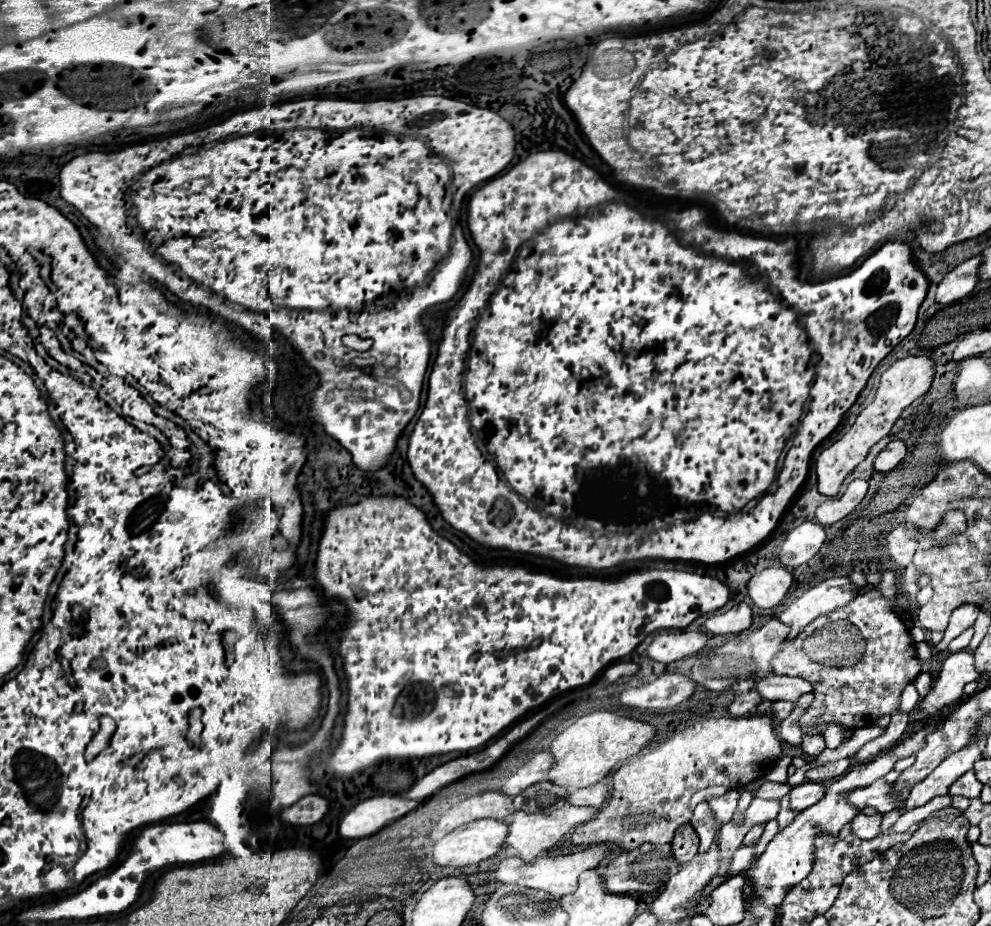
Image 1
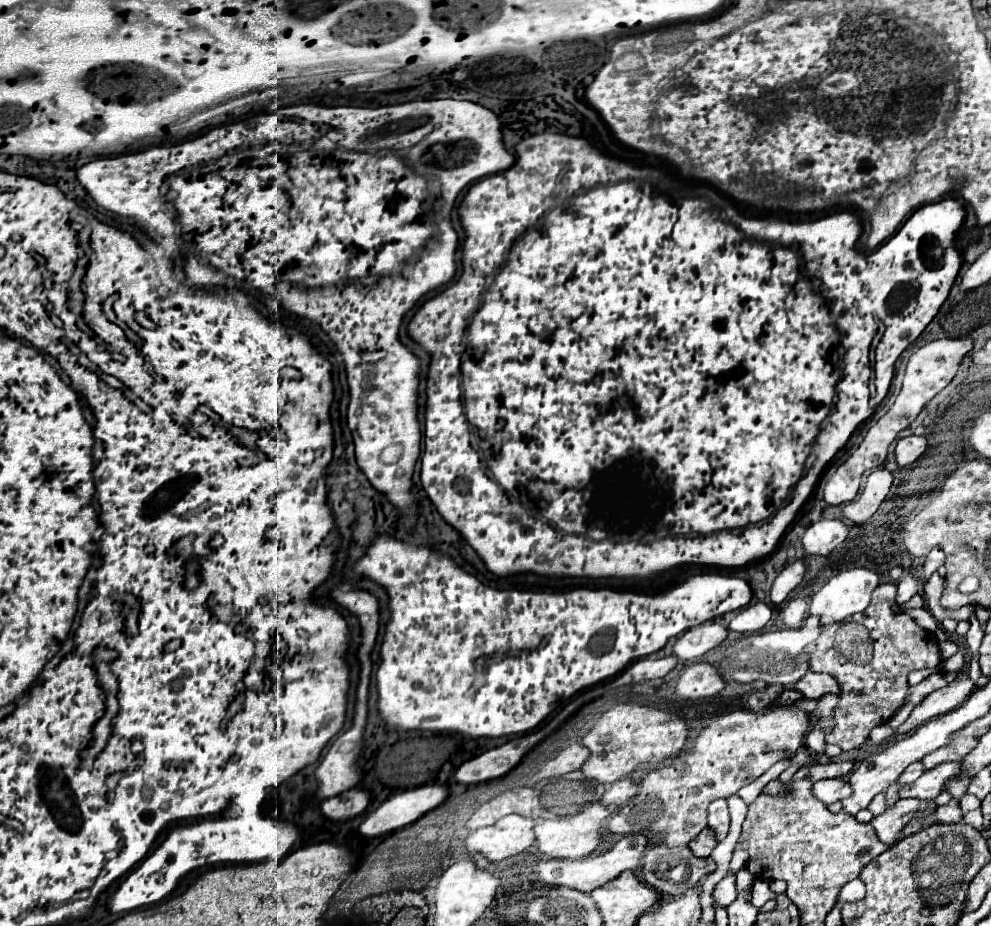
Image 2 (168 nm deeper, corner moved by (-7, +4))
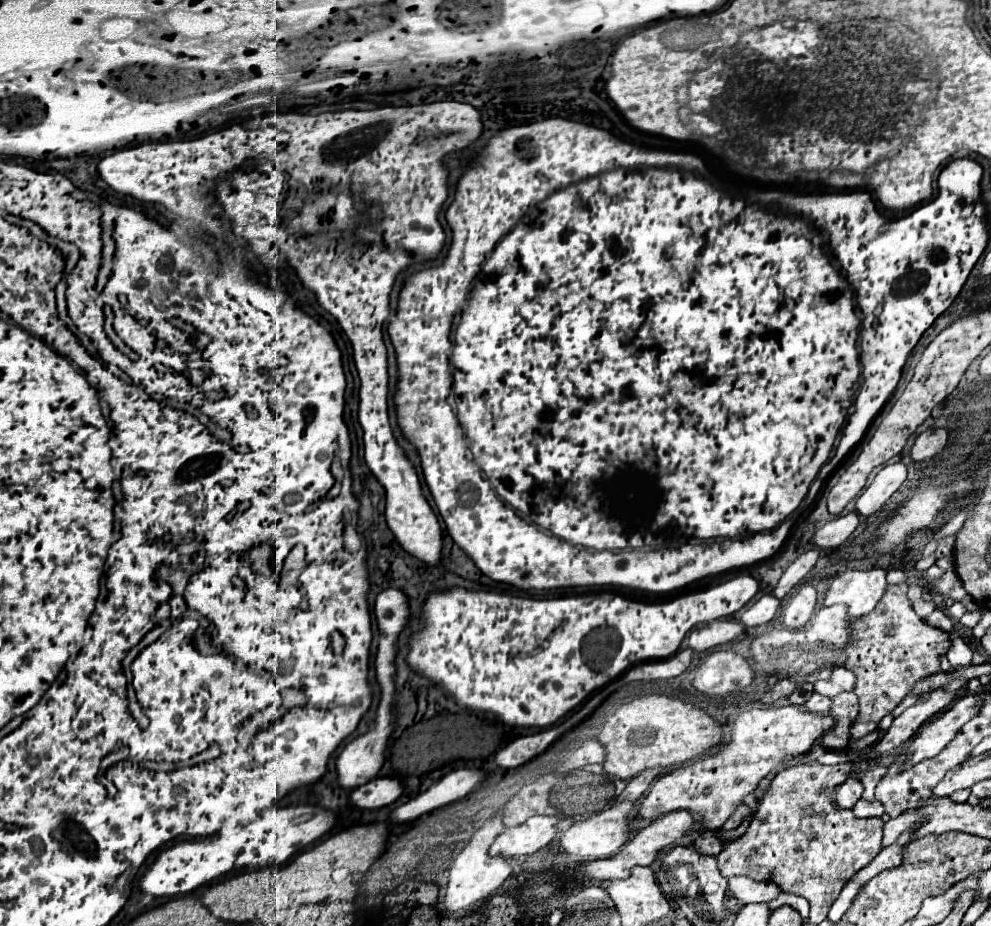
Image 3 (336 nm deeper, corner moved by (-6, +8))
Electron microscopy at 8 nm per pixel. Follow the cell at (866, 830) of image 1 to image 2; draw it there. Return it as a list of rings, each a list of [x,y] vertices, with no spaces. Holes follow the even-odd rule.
[[[899,799],[893,807],[887,807],[881,815],[873,817],[871,825],[877,833],[877,837],[883,843],[895,843],[899,841],[901,829],[913,819],[913,817],[925,817],[927,813],[933,813],[935,805],[933,801],[915,801],[915,799]]]

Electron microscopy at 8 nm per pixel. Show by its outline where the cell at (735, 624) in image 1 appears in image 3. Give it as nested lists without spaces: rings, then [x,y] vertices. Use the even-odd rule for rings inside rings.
[[[762,595],[754,605],[750,605],[744,613],[742,613],[742,623],[746,627],[756,627],[756,625],[764,625],[768,621],[772,621],[772,617],[776,615],[780,607],[780,599],[776,599],[774,595]]]

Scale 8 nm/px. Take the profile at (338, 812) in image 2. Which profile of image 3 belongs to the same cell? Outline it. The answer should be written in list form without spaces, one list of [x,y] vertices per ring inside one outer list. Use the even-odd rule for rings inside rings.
[[[376,777],[358,789],[352,791],[350,799],[354,805],[362,809],[378,809],[392,805],[396,799],[400,799],[404,787],[398,783],[398,779],[388,779],[388,777]]]

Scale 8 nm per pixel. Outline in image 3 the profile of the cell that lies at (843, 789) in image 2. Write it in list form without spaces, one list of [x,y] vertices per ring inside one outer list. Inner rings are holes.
[[[850,777],[844,785],[840,785],[840,787],[838,787],[836,803],[838,803],[840,807],[844,807],[844,809],[852,809],[852,807],[854,807],[854,803],[862,797],[862,793],[864,793],[862,783],[860,783],[858,779],[852,779],[852,777]]]

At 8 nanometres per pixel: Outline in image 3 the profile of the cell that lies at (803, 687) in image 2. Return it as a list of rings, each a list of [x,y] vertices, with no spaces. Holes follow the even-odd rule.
[[[836,667],[832,671],[830,679],[814,683],[814,691],[832,699],[832,697],[836,697],[836,695],[840,695],[844,691],[852,691],[854,683],[856,683],[856,675],[852,671],[848,671],[846,667]]]

